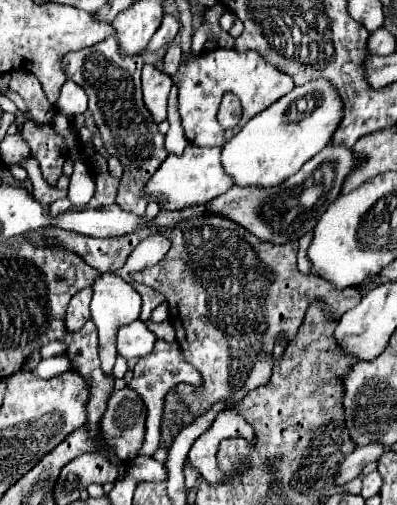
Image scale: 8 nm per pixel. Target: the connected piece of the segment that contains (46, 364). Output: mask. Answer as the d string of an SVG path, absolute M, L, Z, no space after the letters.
M59 354L59 356L55 356L55 358L42 360L31 372L38 377L49 380L49 378L53 378L53 376L59 376L59 374L67 372L67 370L69 370L67 356L65 356L65 354Z

